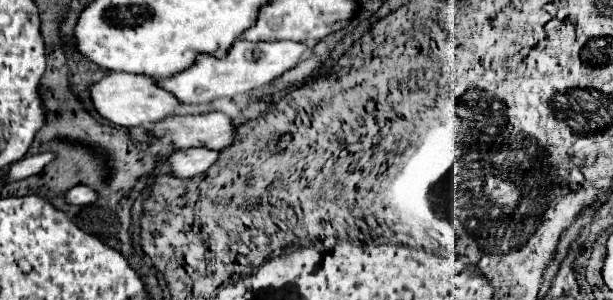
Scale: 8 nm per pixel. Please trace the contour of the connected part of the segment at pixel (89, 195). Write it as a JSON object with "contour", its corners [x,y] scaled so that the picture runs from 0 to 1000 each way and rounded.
{"contour":[[[121,620],[108,640],[108,673],[114,680],[127,680],[127,687],[144,687],[153,680],[160,667],[160,640],[147,620]]]}

